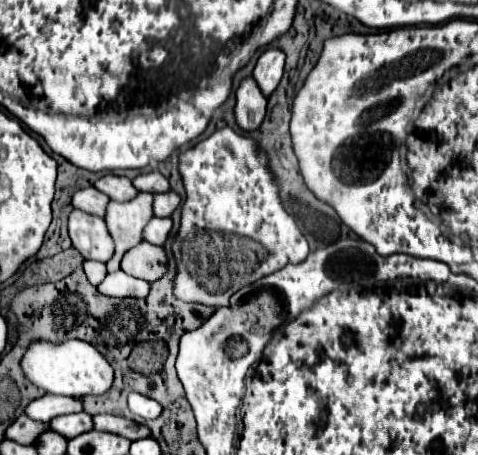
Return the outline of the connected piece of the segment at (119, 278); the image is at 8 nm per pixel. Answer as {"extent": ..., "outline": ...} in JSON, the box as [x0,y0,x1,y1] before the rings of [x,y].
{"extent":[96,271,150,297],"outline":[[[116,271],[108,273],[96,289],[108,297],[146,297],[150,283],[136,279],[124,271]]]}

